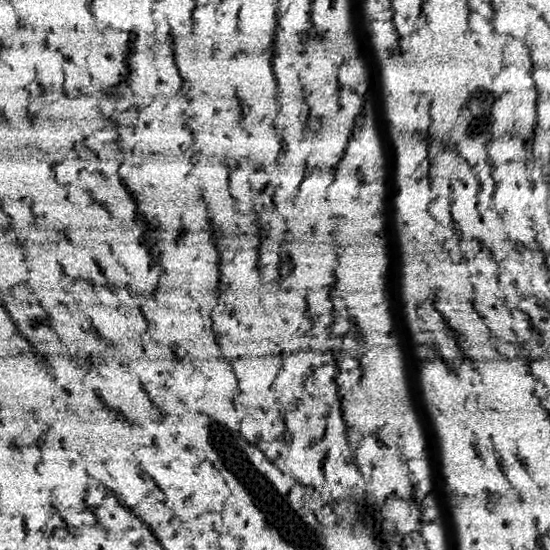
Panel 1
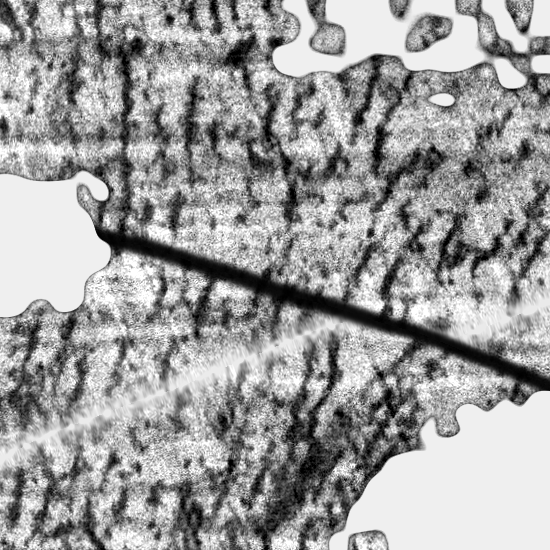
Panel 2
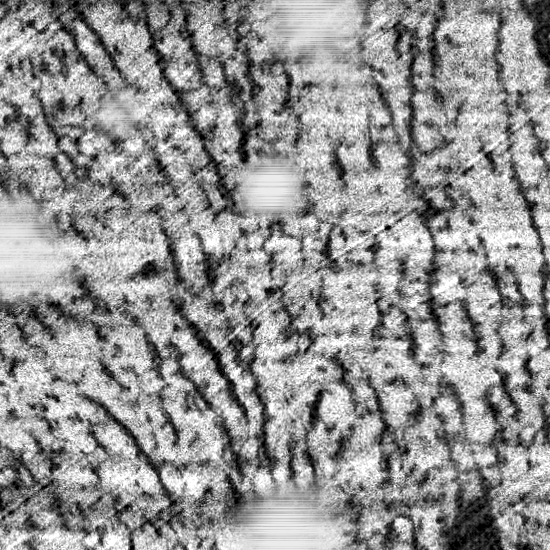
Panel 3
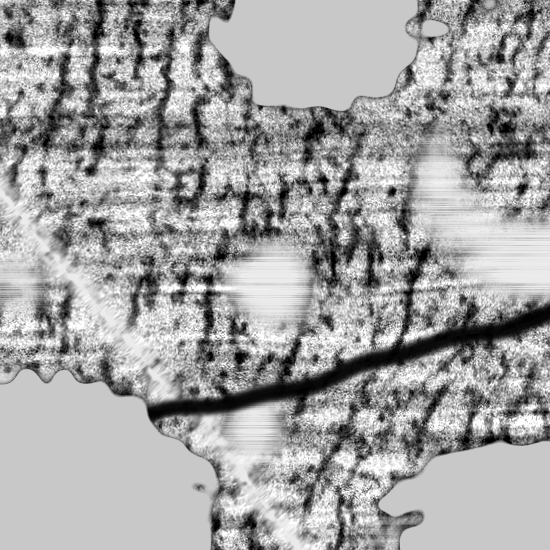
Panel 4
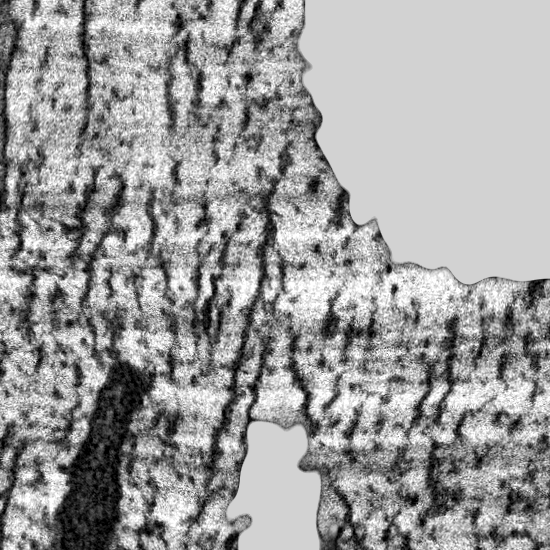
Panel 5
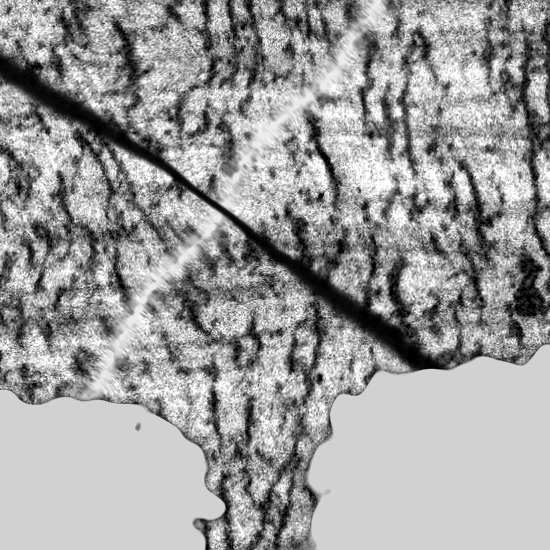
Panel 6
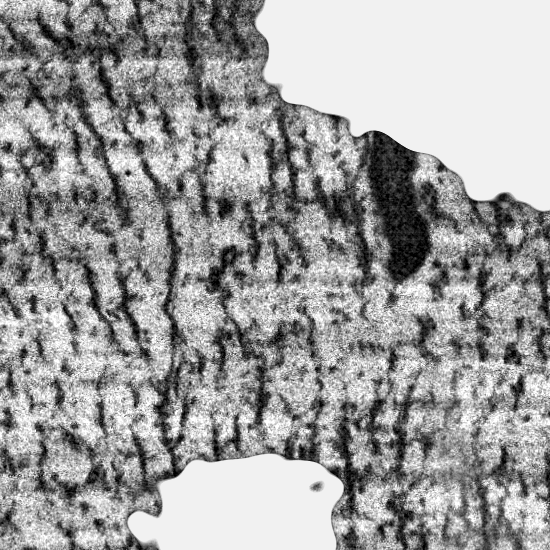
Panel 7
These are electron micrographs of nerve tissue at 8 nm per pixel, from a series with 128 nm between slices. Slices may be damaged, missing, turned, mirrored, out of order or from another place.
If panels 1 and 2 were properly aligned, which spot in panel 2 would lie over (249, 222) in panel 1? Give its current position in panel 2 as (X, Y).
(320, 238)

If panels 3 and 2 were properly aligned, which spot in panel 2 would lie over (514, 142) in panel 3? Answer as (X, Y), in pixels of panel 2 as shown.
(44, 152)

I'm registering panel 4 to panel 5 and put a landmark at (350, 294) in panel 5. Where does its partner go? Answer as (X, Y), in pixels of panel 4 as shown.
(364, 324)

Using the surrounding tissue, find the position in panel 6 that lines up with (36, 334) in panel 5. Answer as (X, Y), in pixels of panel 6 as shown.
(522, 347)

